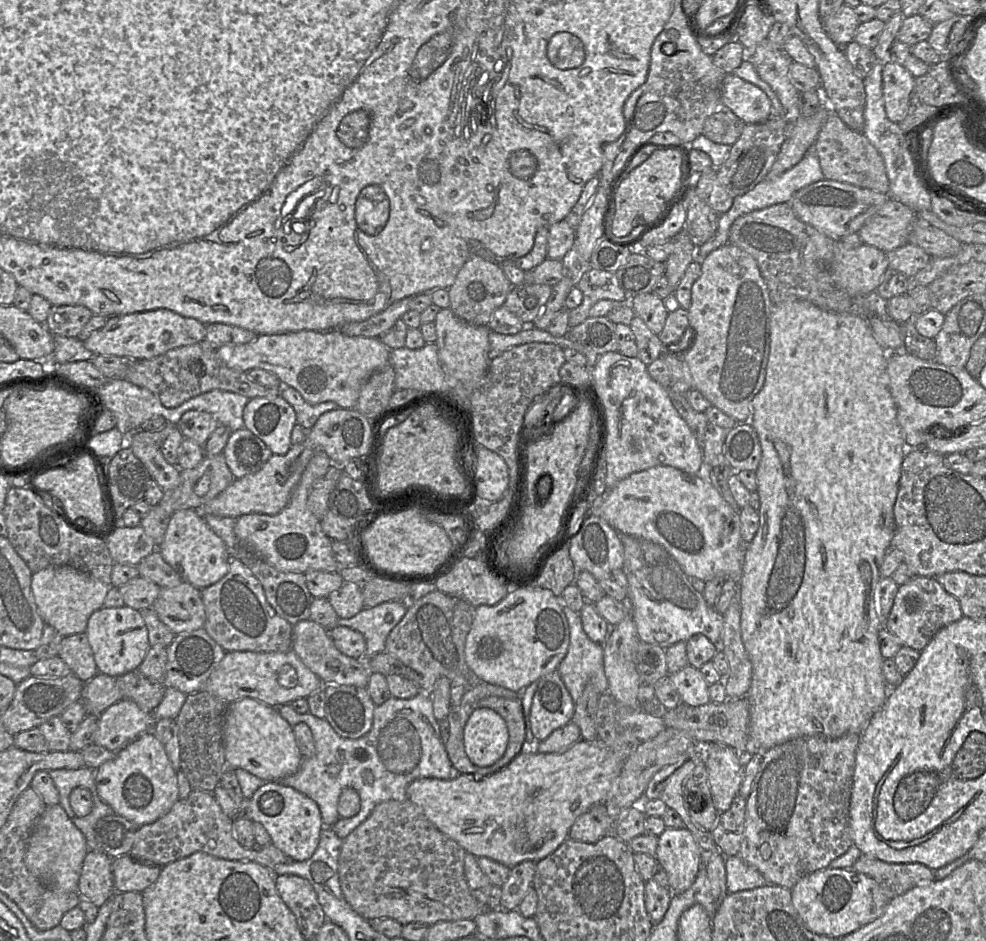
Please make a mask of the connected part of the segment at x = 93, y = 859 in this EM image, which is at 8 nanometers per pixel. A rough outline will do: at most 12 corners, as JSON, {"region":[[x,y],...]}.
{"region":[[89,851],[78,893],[98,908],[116,892],[112,860]]}

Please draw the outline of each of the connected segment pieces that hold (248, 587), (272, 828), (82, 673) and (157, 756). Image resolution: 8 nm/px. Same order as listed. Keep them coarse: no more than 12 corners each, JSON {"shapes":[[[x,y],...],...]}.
{"shapes":[[[231,551],[200,591],[226,652],[287,652],[293,625]],[[281,782],[236,803],[213,795],[232,818],[261,823],[271,843],[305,861],[320,841],[317,803]],[[86,633],[65,636],[58,654],[81,681],[99,673]],[[152,731],[96,769],[98,796],[137,827],[180,799]]]}

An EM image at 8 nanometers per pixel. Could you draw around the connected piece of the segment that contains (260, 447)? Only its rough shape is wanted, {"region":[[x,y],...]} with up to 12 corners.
{"region":[[245,427],[222,454],[235,479],[256,473],[273,455]]}

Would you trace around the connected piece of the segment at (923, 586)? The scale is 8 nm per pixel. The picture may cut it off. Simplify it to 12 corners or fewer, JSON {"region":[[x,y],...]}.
{"region":[[934,578],[898,587],[884,627],[922,651],[963,617]]}

